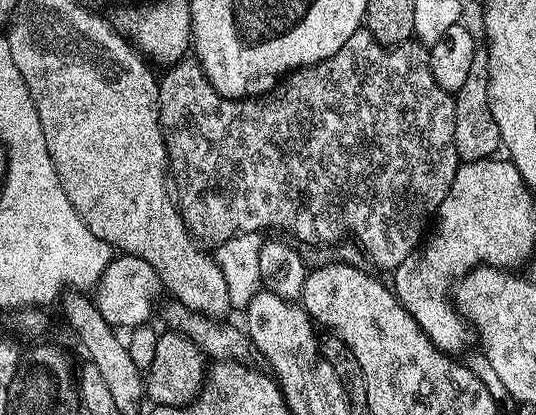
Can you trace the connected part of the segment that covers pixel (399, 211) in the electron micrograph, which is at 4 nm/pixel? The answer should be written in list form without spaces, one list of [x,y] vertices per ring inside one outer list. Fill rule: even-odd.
[[[361,29],[334,53],[332,59],[318,61],[309,67],[291,72],[267,95],[246,99],[226,99],[213,91],[210,81],[204,76],[200,60],[185,57],[167,68],[165,75],[159,76],[160,84],[160,128],[164,130],[164,140],[168,146],[168,166],[174,176],[174,198],[180,215],[192,236],[201,244],[215,249],[220,244],[238,237],[242,233],[260,233],[263,227],[285,227],[292,235],[297,235],[304,243],[336,243],[347,235],[356,235],[360,247],[380,267],[395,269],[410,257],[410,253],[421,246],[426,228],[436,211],[442,205],[446,193],[462,162],[454,145],[454,109],[456,100],[449,92],[434,81],[430,69],[429,48],[419,41],[409,41],[396,47],[384,47],[377,43],[367,29]]]

